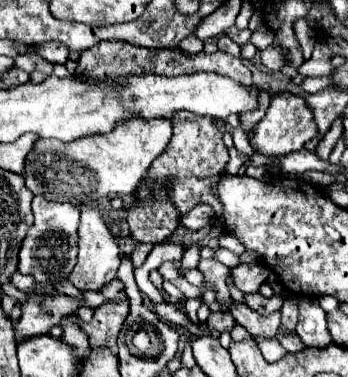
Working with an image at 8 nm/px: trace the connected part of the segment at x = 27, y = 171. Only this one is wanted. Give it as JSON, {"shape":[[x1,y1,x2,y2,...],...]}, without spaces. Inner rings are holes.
{"shape":[[166,118,132,120,132,124,120,124,116,132,108,136,84,136,72,142,38,138,24,162,24,180,34,194,42,194,54,202,70,202,74,206,96,202,100,198,118,194,132,194,146,170,156,160,172,136,172,124]]}

